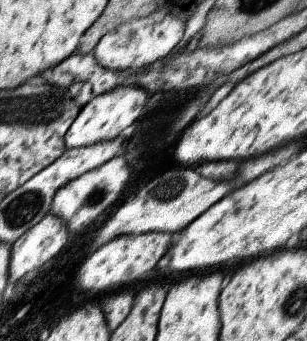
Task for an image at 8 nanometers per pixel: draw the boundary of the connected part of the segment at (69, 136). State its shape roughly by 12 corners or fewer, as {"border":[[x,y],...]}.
{"border":[[119,86],[81,109],[65,148],[115,140],[136,128],[150,96]]}

